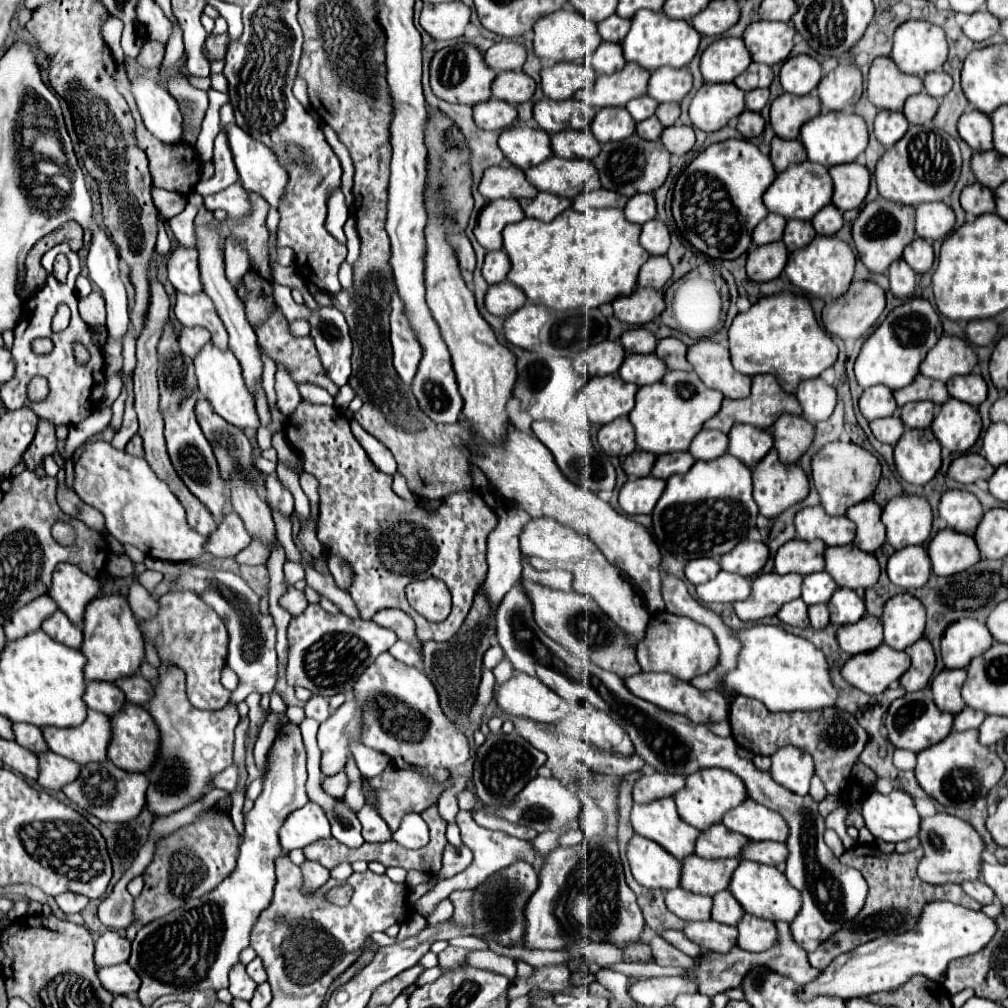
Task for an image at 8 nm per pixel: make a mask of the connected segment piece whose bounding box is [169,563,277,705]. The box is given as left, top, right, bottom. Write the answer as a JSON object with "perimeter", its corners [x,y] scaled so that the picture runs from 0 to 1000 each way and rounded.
{"perimeter":[[[184,559],[184,566],[168,580],[168,586],[191,586],[223,616],[227,626],[227,652],[225,660],[237,670],[237,680],[229,688],[227,697],[239,697],[247,688],[269,688],[275,672],[273,648],[273,618],[269,610],[257,608],[257,590],[229,566],[209,566],[199,561]]]}

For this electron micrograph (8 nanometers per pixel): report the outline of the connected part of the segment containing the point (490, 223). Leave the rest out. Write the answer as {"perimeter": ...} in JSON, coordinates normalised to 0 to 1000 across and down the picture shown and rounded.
{"perimeter":[[[493,197],[493,199],[485,199],[473,217],[473,223],[469,227],[471,237],[475,239],[475,243],[483,249],[493,249],[499,245],[499,237],[497,237],[497,229],[501,223],[505,221],[513,221],[521,215],[519,207],[515,205],[515,201],[511,197]]]}

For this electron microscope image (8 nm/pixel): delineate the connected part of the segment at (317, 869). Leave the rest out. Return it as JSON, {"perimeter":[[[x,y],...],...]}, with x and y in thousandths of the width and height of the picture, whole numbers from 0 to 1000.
{"perimeter":[[[303,854],[299,858],[299,866],[301,866],[301,878],[299,878],[299,884],[303,888],[309,888],[311,884],[314,884],[318,878],[324,876],[326,872],[326,862],[322,862],[320,858],[316,856],[309,856],[309,854]]]}

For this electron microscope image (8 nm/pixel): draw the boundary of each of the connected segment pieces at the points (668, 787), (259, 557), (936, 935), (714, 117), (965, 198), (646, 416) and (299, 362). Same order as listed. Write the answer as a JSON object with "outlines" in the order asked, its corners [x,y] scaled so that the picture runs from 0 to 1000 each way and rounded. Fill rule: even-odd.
{"outlines":[[[[642,767],[638,769],[630,783],[628,783],[628,793],[630,797],[644,797],[656,791],[668,791],[672,783],[680,781],[680,771],[668,769],[668,767]]],[[[251,537],[245,545],[241,545],[237,551],[233,551],[233,557],[237,561],[261,561],[267,553],[265,543],[259,537]]],[[[928,894],[918,898],[916,908],[906,924],[888,930],[872,930],[842,945],[836,945],[834,949],[828,949],[828,953],[818,959],[811,971],[797,977],[793,991],[805,993],[811,987],[832,989],[836,993],[862,989],[872,983],[892,981],[910,965],[926,973],[934,973],[941,953],[973,943],[985,932],[985,926],[989,926],[989,916],[977,906],[939,894]]],[[[699,82],[684,104],[688,124],[699,132],[713,130],[739,108],[739,90],[729,82]]],[[[973,182],[959,184],[953,189],[953,205],[963,213],[975,213],[987,209],[987,195],[985,189]]],[[[662,368],[656,378],[632,388],[630,404],[624,410],[632,432],[632,443],[650,451],[682,447],[686,436],[695,428],[697,420],[715,406],[715,398],[717,392],[699,384],[689,368]]],[[[273,307],[273,309],[269,311],[269,314],[267,314],[259,324],[255,324],[253,330],[255,330],[255,336],[257,336],[257,340],[261,342],[261,346],[267,350],[267,354],[269,354],[273,360],[281,360],[281,362],[287,366],[287,370],[291,372],[293,380],[303,380],[303,378],[307,378],[307,380],[313,380],[313,382],[324,386],[330,394],[334,392],[336,384],[334,384],[330,378],[326,378],[326,374],[324,374],[318,358],[314,356],[314,346],[313,346],[313,342],[311,342],[311,336],[309,336],[309,334],[291,334],[291,332],[287,330],[287,320],[285,320],[285,316],[279,313],[277,307]]]]}

